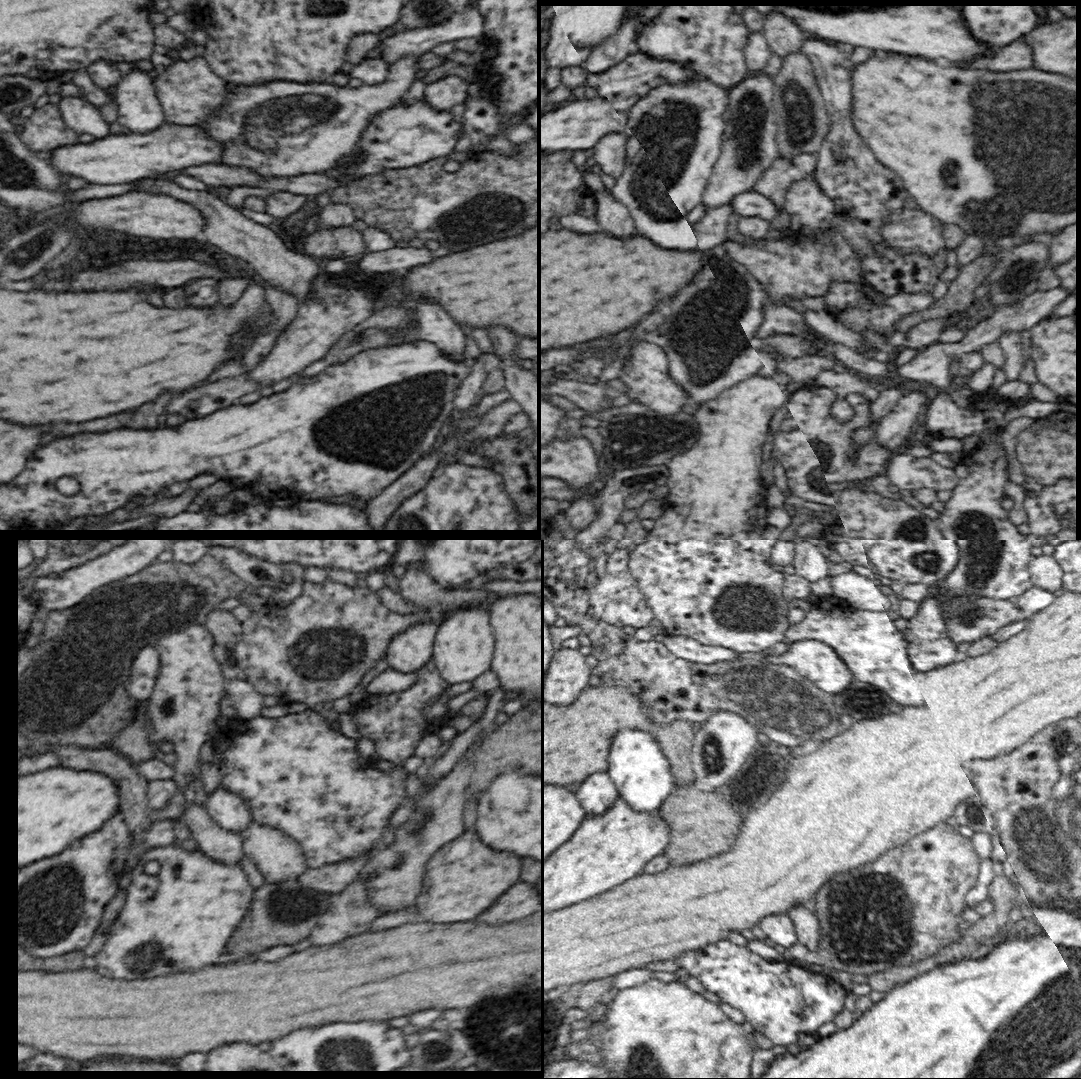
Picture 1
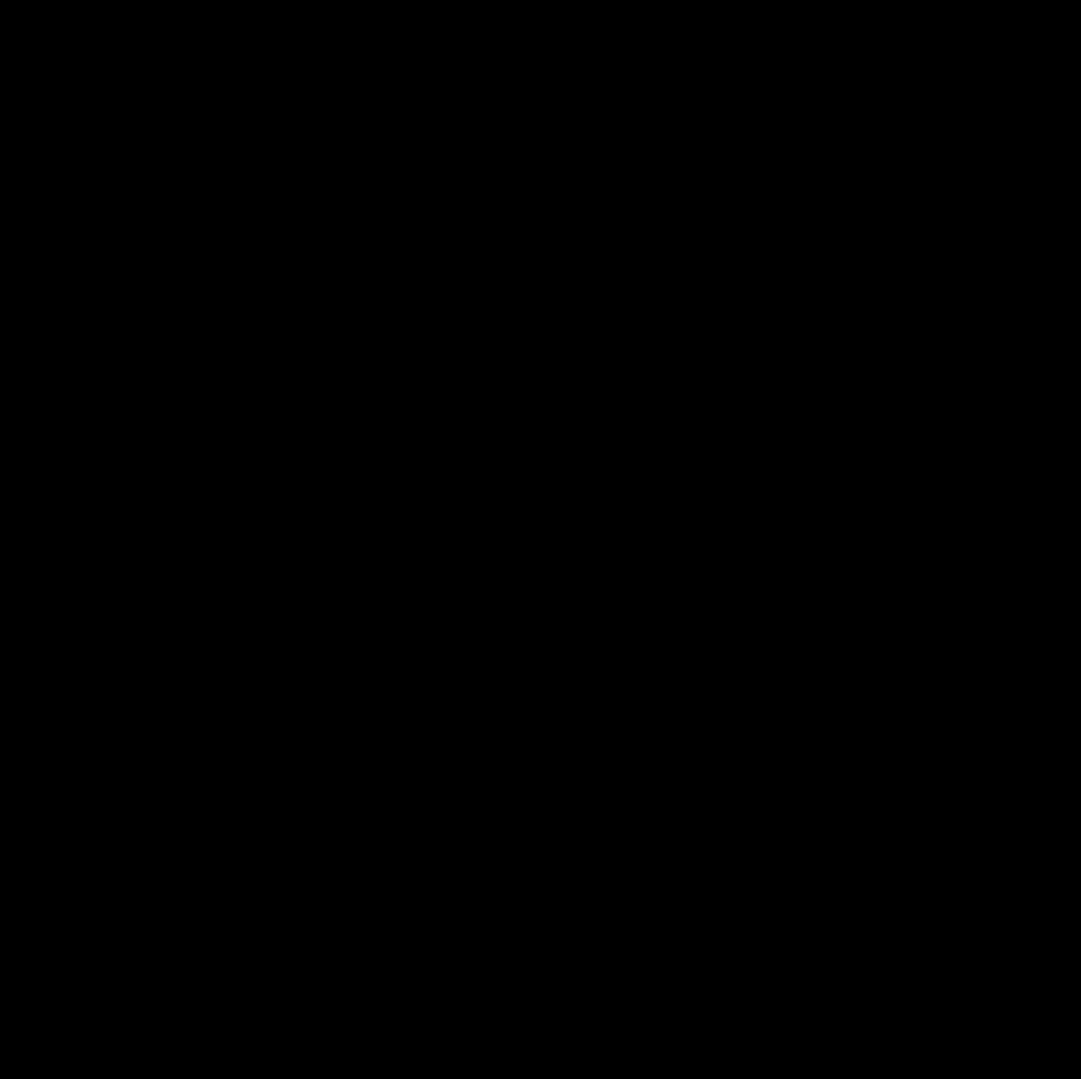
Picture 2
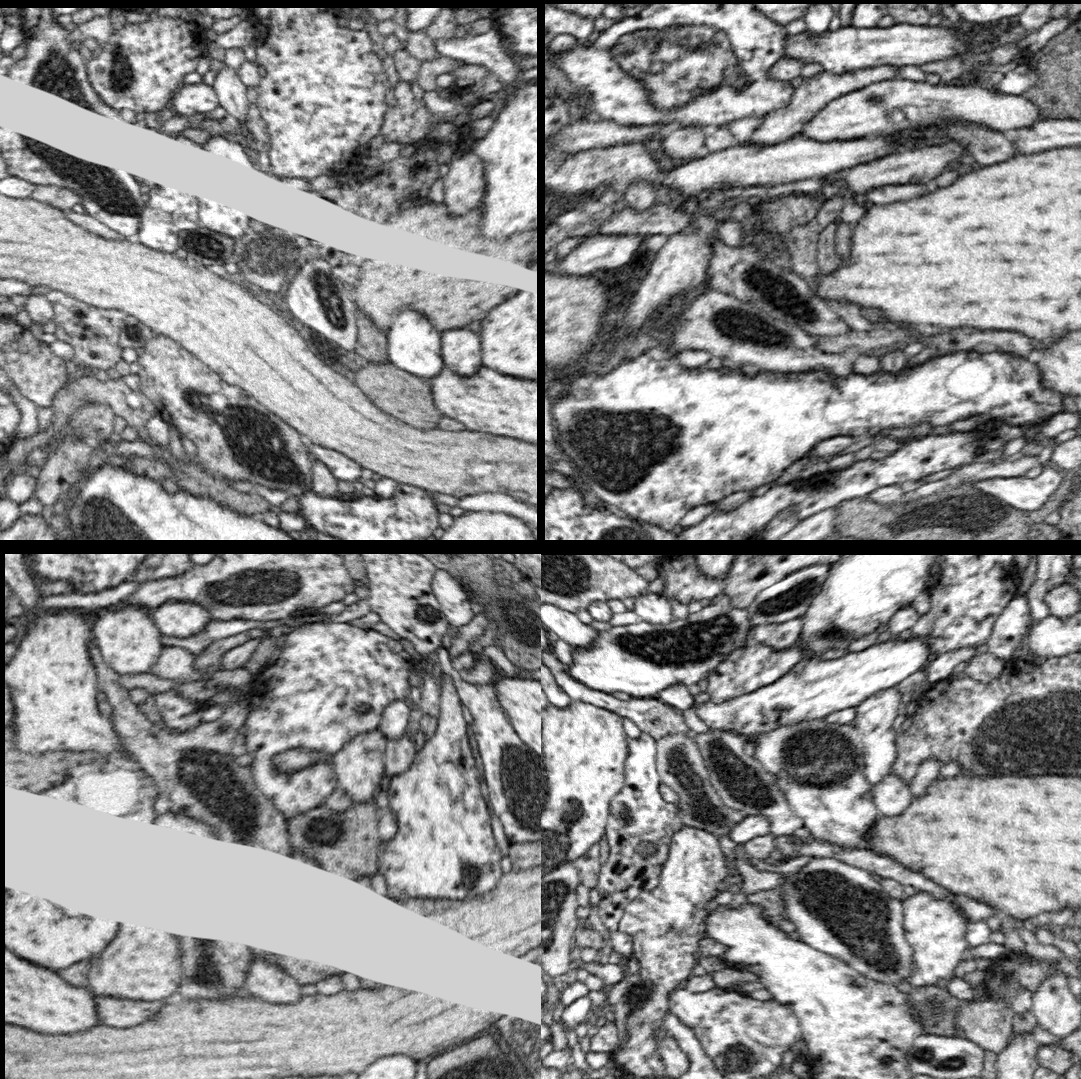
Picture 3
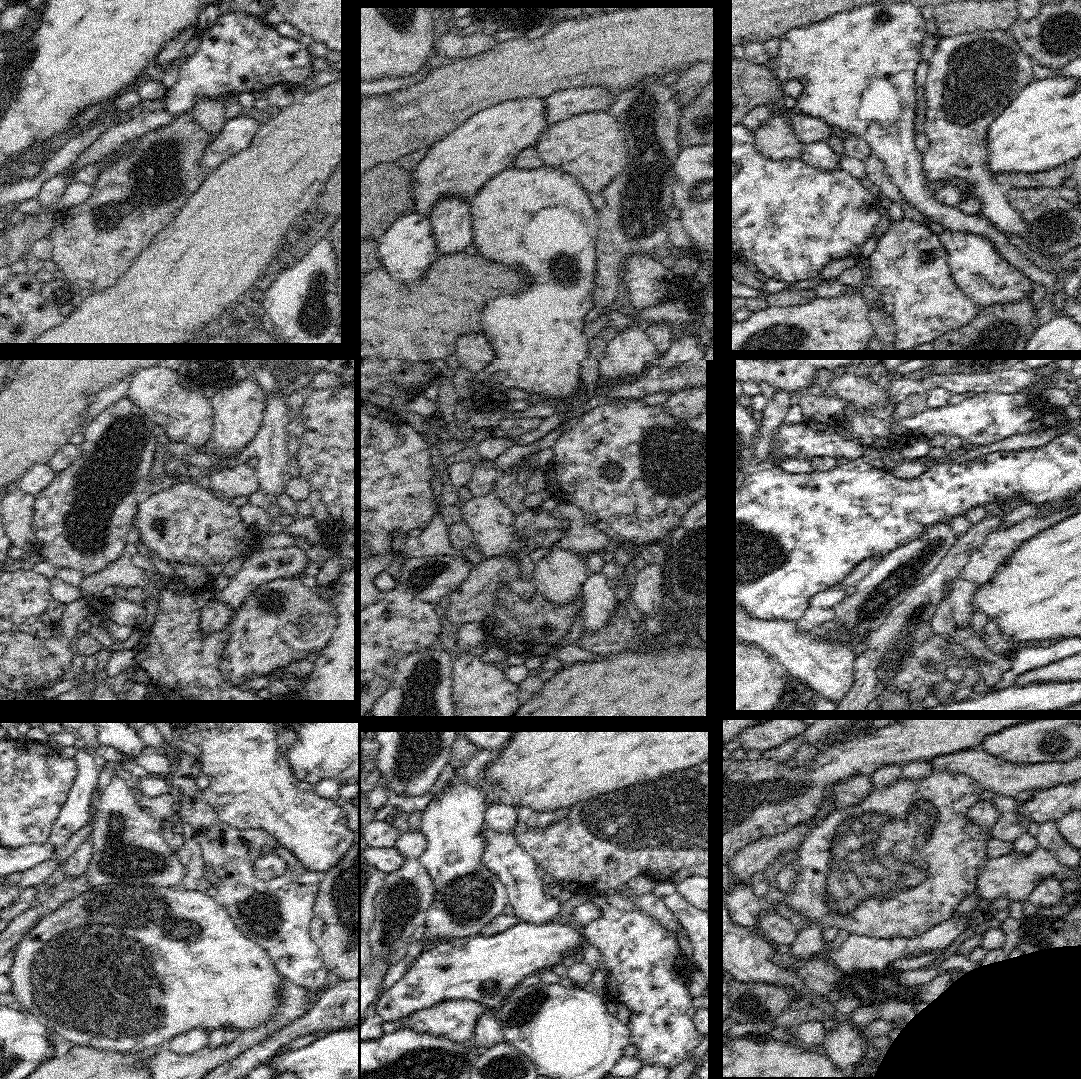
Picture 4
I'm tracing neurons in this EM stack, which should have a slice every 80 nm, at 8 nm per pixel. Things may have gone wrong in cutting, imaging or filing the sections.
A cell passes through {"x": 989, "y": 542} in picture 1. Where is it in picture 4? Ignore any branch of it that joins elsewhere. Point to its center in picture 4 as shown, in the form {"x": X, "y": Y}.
{"x": 83, "y": 519}

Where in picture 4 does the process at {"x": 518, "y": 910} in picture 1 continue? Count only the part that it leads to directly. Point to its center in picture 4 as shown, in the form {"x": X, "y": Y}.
{"x": 567, "y": 101}

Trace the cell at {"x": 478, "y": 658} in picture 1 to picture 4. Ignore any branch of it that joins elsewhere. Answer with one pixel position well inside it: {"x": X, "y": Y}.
{"x": 629, "y": 358}

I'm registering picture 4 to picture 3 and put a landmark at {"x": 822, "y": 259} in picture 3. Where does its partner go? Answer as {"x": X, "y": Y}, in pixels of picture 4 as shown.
{"x": 955, "y": 630}

